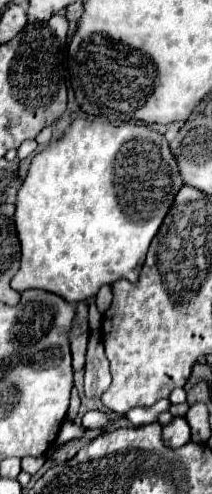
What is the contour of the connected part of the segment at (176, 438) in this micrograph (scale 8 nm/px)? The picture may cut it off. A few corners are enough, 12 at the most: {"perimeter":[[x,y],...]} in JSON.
{"perimeter":[[176,417],[162,427],[164,445],[180,449],[192,441],[190,425]]}

